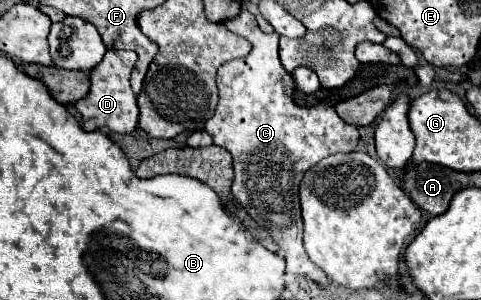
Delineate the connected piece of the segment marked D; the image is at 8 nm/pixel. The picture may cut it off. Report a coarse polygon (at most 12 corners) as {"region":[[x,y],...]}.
{"region":[[109,49],[75,103],[82,128],[131,133],[139,121],[129,75],[135,51]]}

